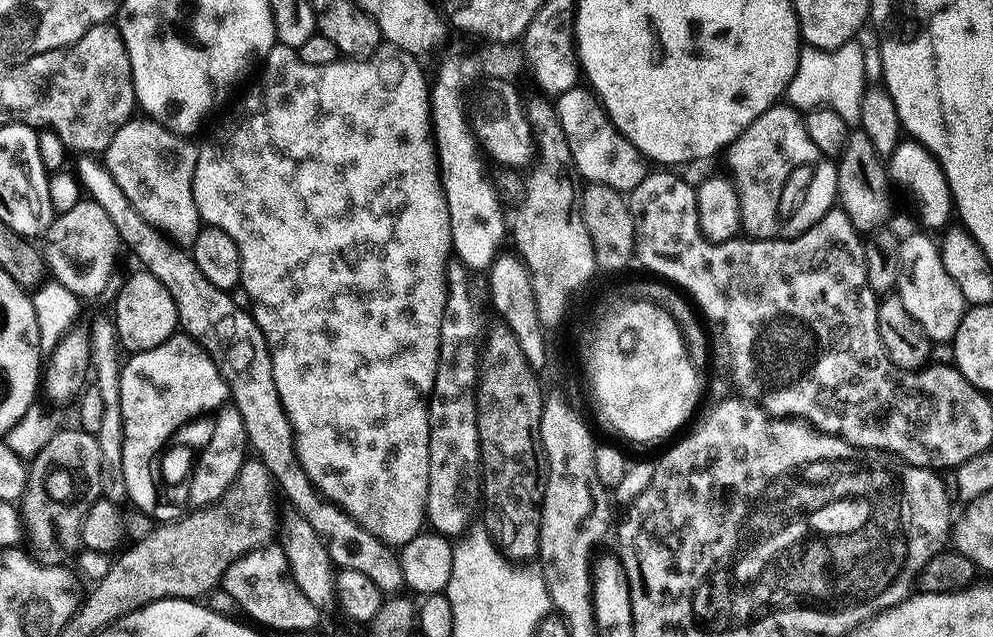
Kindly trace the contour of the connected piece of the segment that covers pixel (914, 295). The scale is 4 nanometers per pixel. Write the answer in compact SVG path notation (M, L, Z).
M923 231L920 232L900 240L895 291L902 306L906 306L906 310L910 310L914 318L918 318L922 330L926 330L933 342L950 342L956 337L956 331L966 311L962 290L958 290L958 285L955 284L954 278L950 278L946 266L942 266L939 243L935 239L923 236L928 235Z

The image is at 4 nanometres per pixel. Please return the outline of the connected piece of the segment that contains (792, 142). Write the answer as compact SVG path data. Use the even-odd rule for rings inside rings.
M788 102L767 108L734 141L740 222L753 240L789 240L814 226L837 203L836 164L810 142L803 115Z

